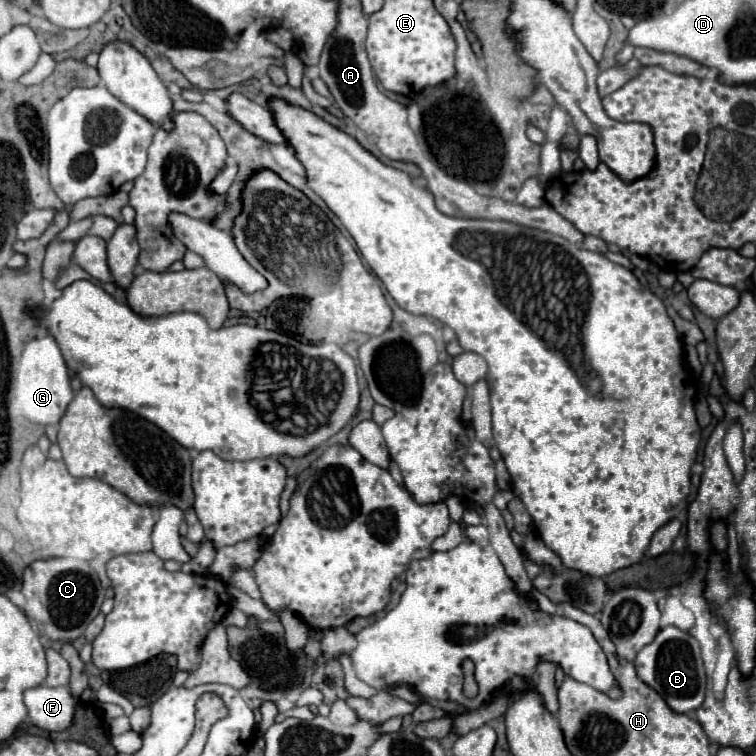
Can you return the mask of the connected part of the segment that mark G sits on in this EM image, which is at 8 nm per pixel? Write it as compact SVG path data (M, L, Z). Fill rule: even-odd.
M41 337L29 341L23 351L23 359L19 363L19 373L13 383L17 405L25 419L39 425L57 425L67 411L67 405L75 397L71 383L69 383L69 369L65 369L65 361L53 337ZM59 365L59 367L57 367Z

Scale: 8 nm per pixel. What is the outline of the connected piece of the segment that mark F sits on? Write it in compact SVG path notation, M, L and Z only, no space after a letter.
M37 685L25 691L23 703L29 711L31 723L39 729L63 731L73 721L75 701L67 687Z

